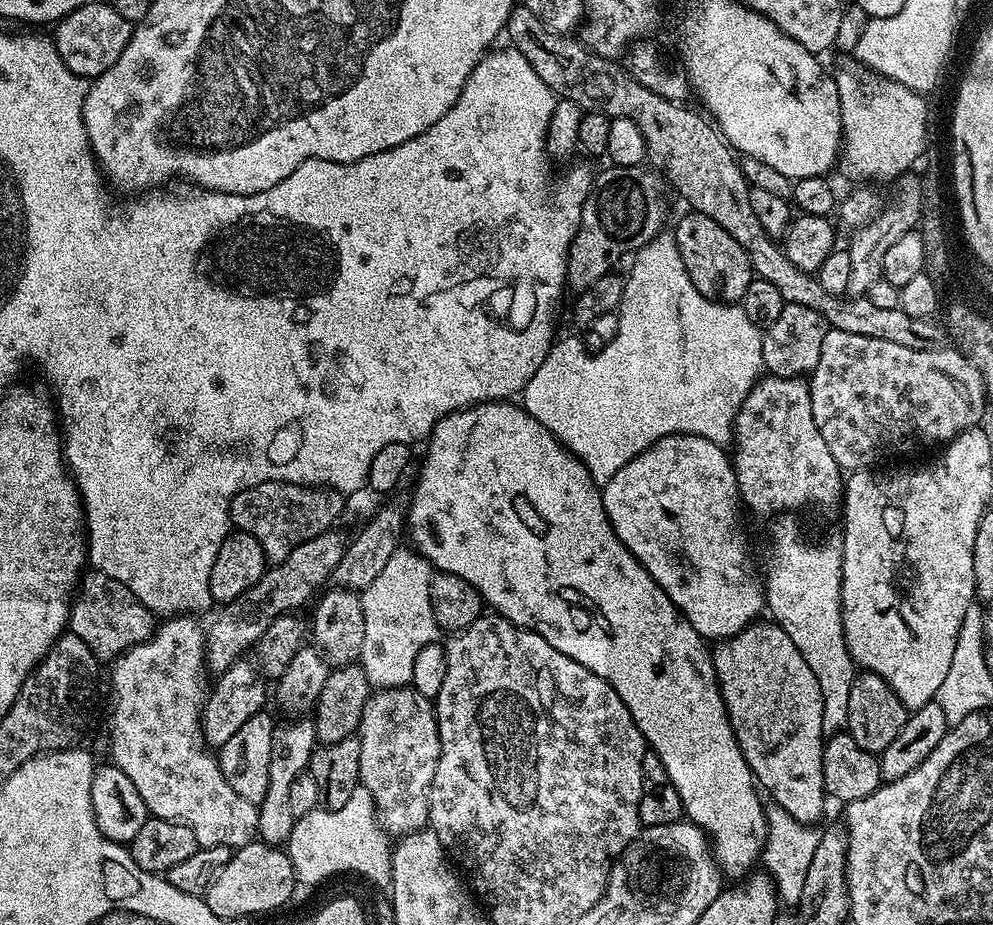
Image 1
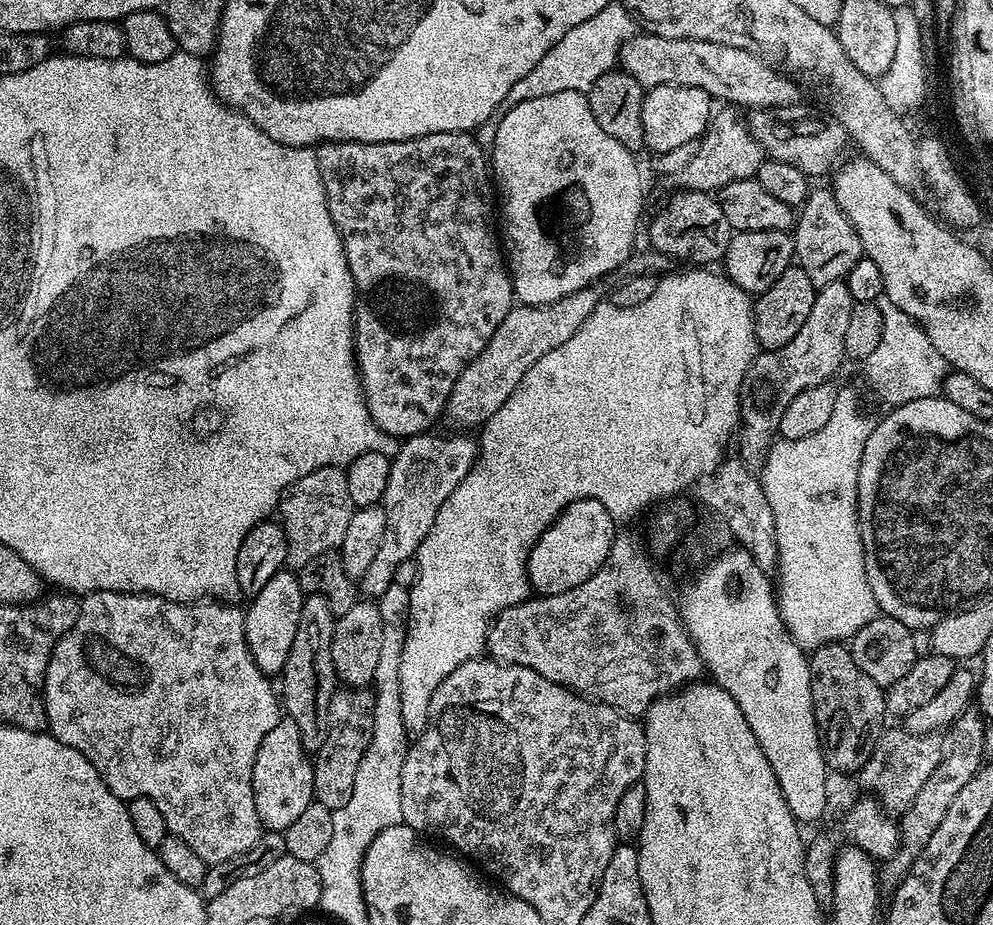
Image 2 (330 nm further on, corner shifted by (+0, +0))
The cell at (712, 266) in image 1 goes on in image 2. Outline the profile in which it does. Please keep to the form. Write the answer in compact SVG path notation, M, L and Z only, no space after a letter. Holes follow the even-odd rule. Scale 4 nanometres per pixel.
M676 190L676 193L656 212L648 224L648 240L653 249L662 252L676 262L688 260L694 266L712 266L723 261L730 246L734 229L722 214L719 199L711 192Z

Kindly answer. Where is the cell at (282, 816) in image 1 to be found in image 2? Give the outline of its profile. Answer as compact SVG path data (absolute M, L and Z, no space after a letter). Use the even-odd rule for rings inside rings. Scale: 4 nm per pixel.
M305 595L302 602L302 614L298 619L298 630L295 631L293 646L290 647L289 657L286 658L282 671L284 678L284 692L282 688L282 708L287 719L293 720L298 726L298 734L302 738L304 751L315 754L322 750L322 742L326 742L328 729L328 707L330 698L335 694L338 681L334 670L334 654L332 653L332 639L336 621L330 611L330 602L324 596Z

